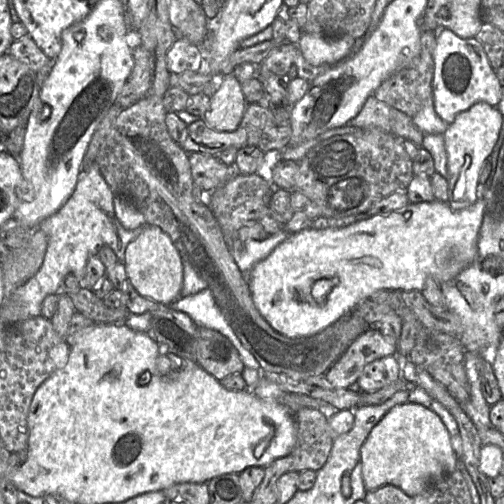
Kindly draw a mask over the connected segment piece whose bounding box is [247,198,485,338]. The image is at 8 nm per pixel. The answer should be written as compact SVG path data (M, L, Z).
M482 198L471 206L463 209L452 209L447 202L433 200L431 202L408 203L400 210L389 212L385 215L376 215L358 221L343 228L329 229L303 229L290 234L285 241L279 244L269 256L258 262L248 273L247 280L253 302L271 327L288 338L299 338L314 335L328 326L336 323L342 317L351 313L358 303L365 297L380 291L422 291L426 280L433 278L439 285L455 278L462 270L469 266L478 254L478 236L485 211L485 203Z

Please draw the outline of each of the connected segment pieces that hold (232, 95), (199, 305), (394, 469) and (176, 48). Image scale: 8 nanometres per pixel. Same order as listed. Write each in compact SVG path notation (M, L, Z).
M232 72L219 78L204 121L217 132L233 132L240 126L247 105L241 84Z
M205 288L196 294L178 298L170 306L190 316L198 327L206 327L224 334L237 349L245 367L256 369L262 374L262 369L256 358L241 343L217 306L210 288Z
M407 401L391 408L374 426L361 447L360 463L367 492L384 485L394 485L409 496L417 496L434 480L456 470L457 456L452 448L449 432L440 417L430 408Z
M176 38L166 55L170 73L205 71L204 53L198 45L186 39Z

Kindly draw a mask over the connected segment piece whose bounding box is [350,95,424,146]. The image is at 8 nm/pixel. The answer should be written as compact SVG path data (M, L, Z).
M373 95L367 98L350 124L357 128L376 127L405 140L411 140L418 146L422 144L424 137L424 133L415 126L413 118L377 100Z

